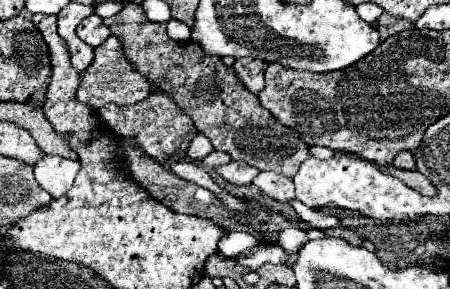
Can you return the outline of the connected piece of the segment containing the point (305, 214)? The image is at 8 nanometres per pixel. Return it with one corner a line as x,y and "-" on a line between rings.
294,199
290,202
290,205
294,208
297,214
311,226
311,228
317,228
317,230
327,230
327,228
333,228
339,224
339,218
337,216
329,216
329,214
323,214
319,210
313,210
313,208
307,208
305,204
299,200

